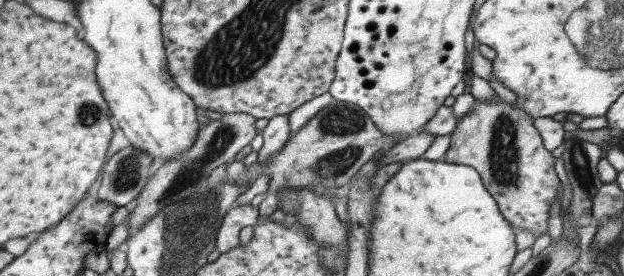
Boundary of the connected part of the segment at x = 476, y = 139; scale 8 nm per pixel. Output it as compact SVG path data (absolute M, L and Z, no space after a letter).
M498 97L498 101L476 101L474 108L458 121L451 134L450 148L443 161L455 165L471 166L480 175L482 184L498 204L499 211L507 223L516 231L528 230L535 237L549 232L549 210L557 198L560 180L555 172L555 160L551 151L546 150L542 136L535 128L531 117L523 109L509 105L510 102Z

